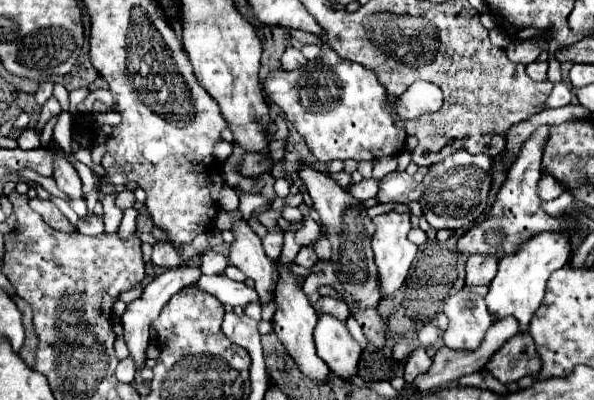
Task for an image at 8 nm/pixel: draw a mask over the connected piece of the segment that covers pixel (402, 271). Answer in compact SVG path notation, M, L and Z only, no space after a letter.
M388 211L384 215L374 217L374 223L376 223L376 233L372 237L372 253L374 253L374 263L378 267L378 289L380 289L382 297L390 297L390 295L394 295L394 291L398 291L404 285L418 247L414 243L410 243L406 237L406 233L410 231L408 213L402 215L396 211Z

